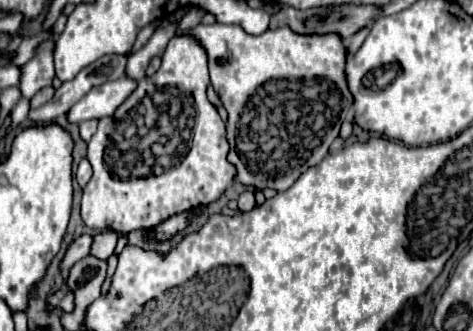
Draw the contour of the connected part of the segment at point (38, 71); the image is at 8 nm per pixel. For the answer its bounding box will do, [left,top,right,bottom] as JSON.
[20,41,54,99]

